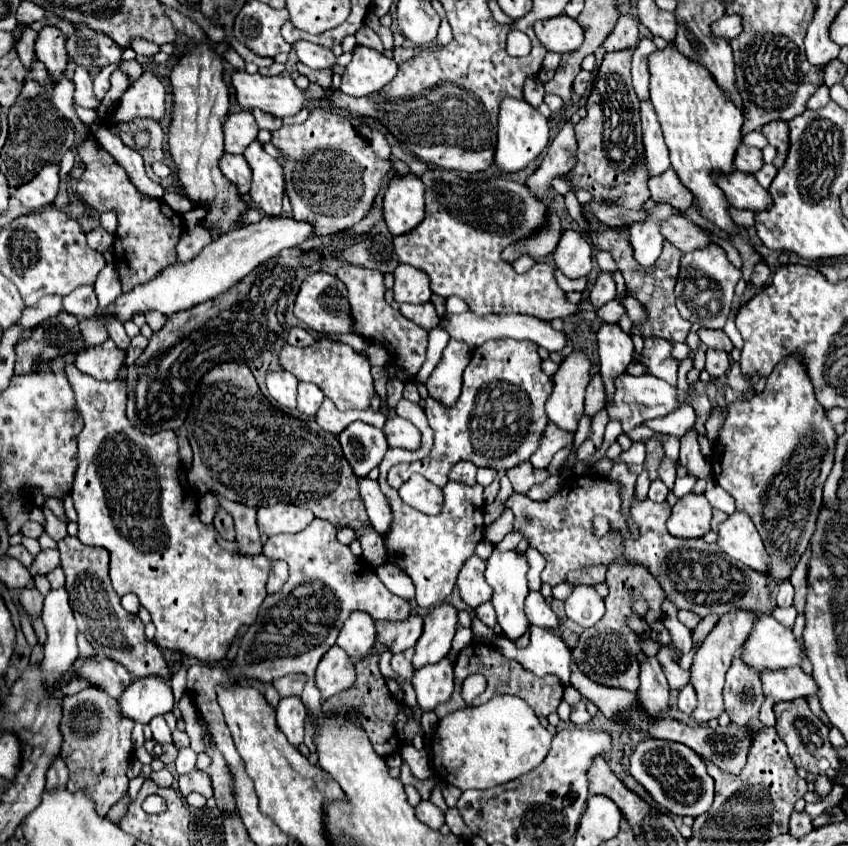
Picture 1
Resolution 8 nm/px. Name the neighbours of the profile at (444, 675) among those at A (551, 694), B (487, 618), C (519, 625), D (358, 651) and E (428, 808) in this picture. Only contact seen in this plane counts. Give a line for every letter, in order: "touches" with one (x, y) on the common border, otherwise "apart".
A: touches (452, 692)
B: apart
C: apart
D: apart
E: apart

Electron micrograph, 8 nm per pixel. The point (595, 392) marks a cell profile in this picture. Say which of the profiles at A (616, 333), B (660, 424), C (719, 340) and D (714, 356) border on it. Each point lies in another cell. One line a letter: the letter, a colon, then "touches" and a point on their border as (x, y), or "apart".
A: touches (602, 380)
B: apart
C: apart
D: apart

